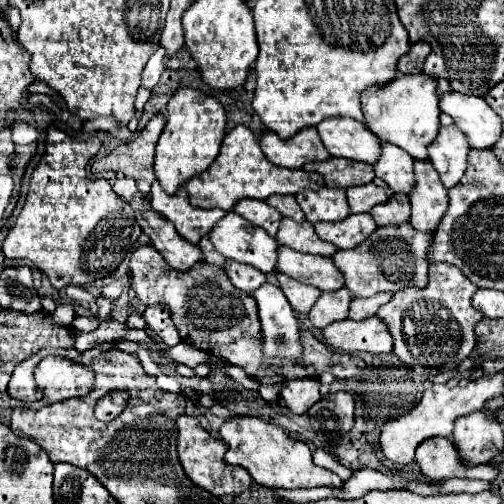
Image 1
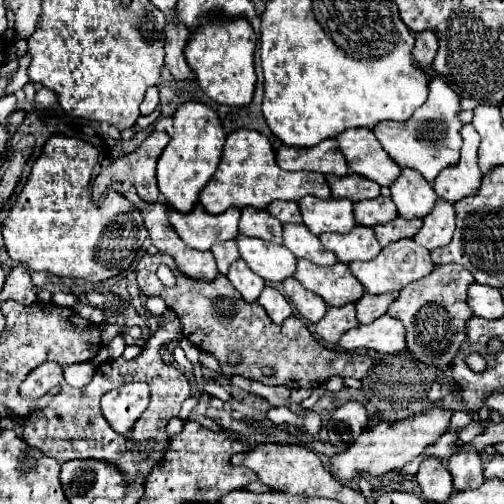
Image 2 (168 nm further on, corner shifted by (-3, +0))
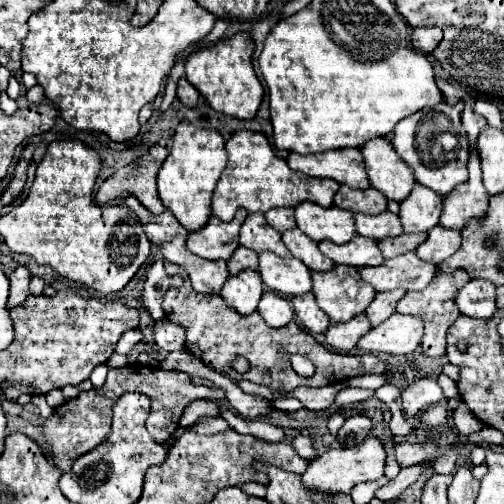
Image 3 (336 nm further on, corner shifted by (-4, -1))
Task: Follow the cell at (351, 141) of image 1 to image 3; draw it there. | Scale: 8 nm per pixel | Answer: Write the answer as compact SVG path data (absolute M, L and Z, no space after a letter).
M388 138L370 140L360 148L372 188L380 190L388 200L402 202L416 186L412 168L396 154Z

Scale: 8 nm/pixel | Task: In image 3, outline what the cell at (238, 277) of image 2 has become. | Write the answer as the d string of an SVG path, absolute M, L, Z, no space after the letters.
M242 270L238 276L230 276L220 292L224 302L242 316L248 316L256 310L262 296L262 278L254 270Z

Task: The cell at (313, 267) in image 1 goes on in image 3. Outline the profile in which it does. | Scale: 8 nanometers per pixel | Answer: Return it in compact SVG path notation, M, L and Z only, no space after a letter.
M334 266L328 272L312 272L312 280L316 302L332 322L352 320L376 296L376 290L360 278L356 268Z

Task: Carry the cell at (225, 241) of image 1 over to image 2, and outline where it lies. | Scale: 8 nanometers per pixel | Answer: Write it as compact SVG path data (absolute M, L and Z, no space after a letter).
M247 235L235 237L241 259L265 281L283 281L295 273L295 255L287 251L285 245L263 243L261 239L251 239Z

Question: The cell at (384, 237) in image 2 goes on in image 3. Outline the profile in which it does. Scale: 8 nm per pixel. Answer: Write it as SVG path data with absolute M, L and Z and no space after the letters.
M420 232L420 234L402 234L402 236L396 236L396 238L380 240L378 246L380 246L380 252L382 252L384 258L394 258L394 256L400 256L404 252L416 250L424 240L426 240L426 232Z

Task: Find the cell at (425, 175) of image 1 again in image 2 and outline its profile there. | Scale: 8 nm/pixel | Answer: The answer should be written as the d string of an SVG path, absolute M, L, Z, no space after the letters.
M437 199L435 211L431 211L431 215L427 215L427 219L423 219L423 227L417 231L417 235L413 239L421 247L431 251L431 249L447 245L453 237L453 231L455 231L453 205L443 203L443 199Z

